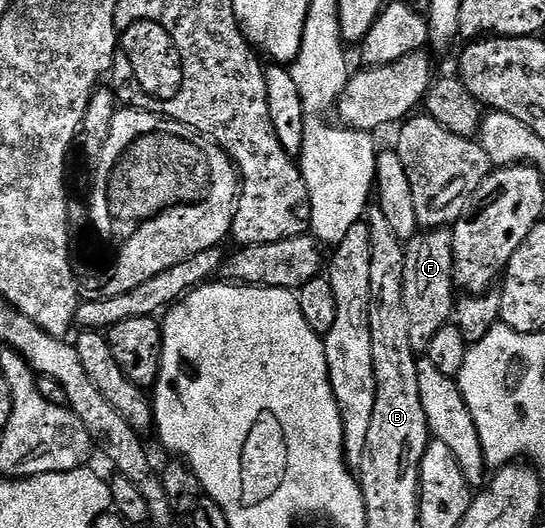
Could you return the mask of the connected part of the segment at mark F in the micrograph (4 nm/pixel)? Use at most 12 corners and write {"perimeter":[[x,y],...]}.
{"perimeter":[[427,229],[405,243],[409,345],[426,353],[452,322],[453,237]]}

